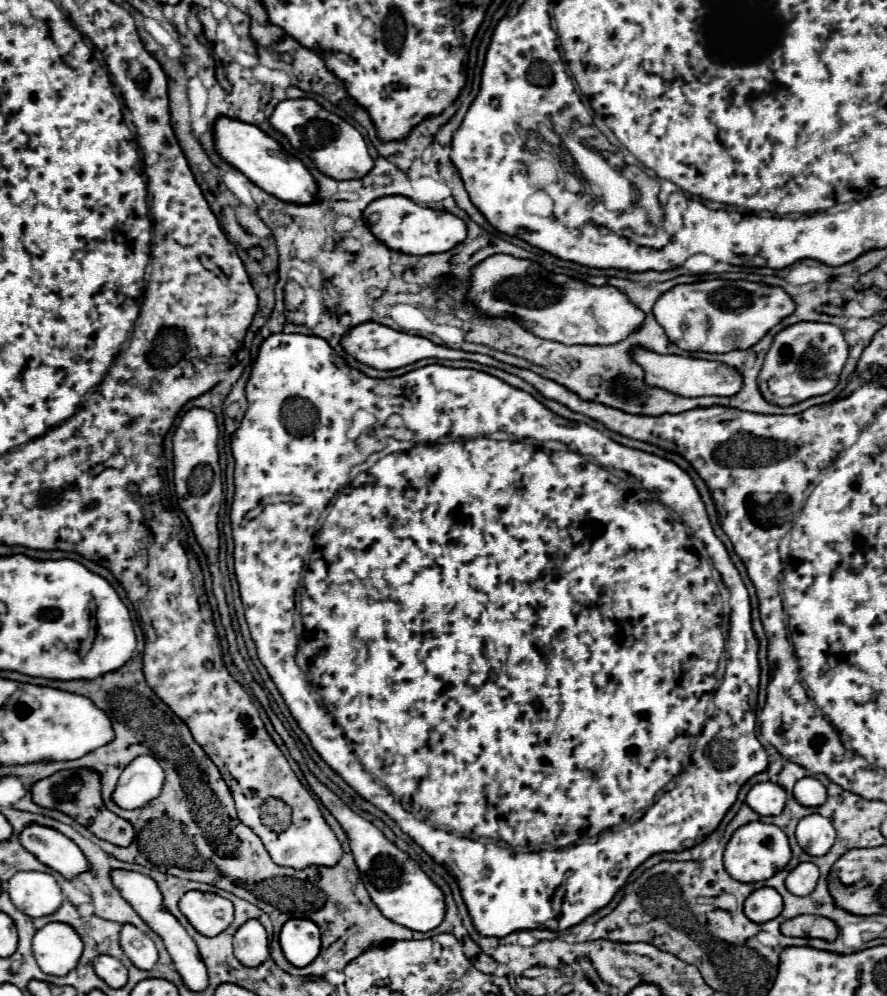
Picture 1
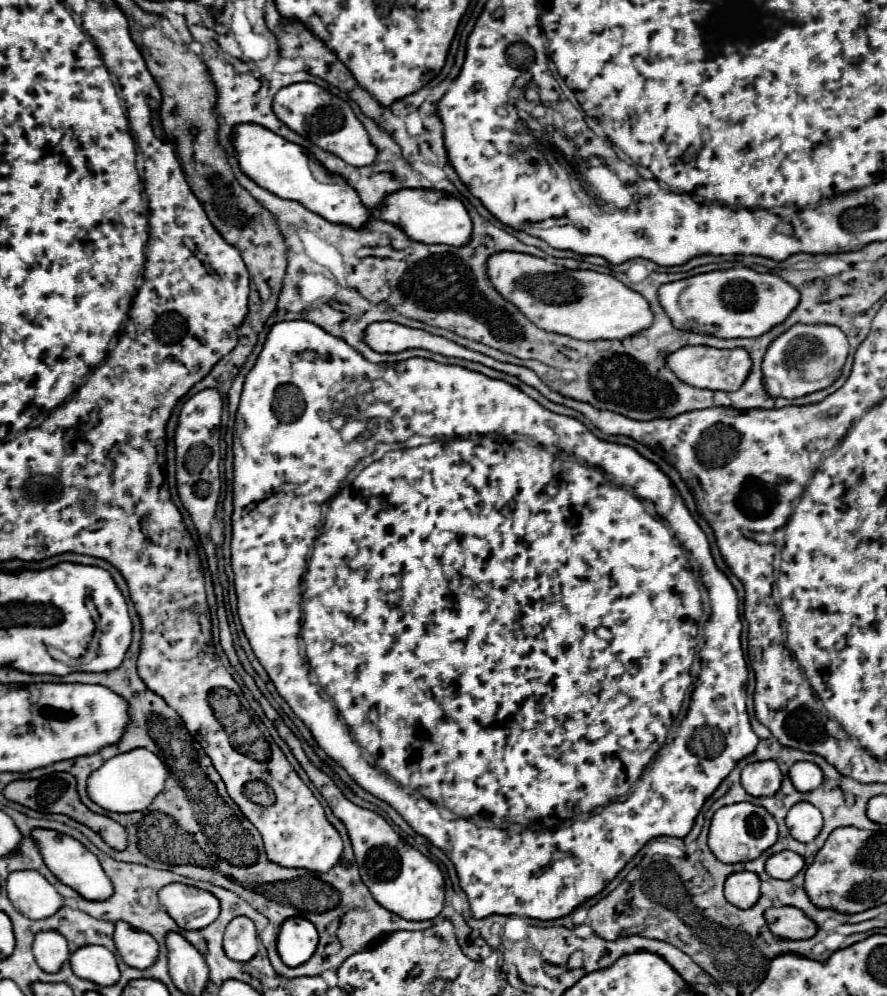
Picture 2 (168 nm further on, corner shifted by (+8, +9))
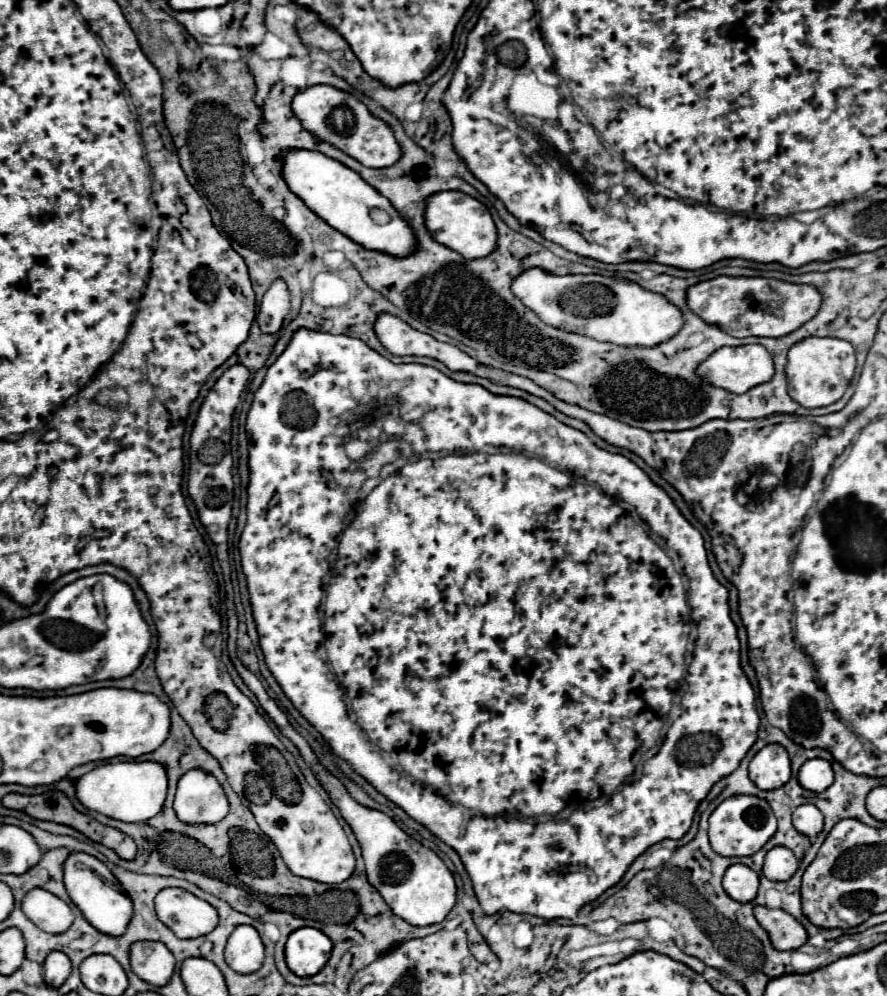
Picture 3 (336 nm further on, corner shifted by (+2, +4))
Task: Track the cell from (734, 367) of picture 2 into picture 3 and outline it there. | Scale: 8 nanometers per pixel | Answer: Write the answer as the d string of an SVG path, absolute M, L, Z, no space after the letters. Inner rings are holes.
M743 345L743 347L721 347L717 349L701 367L697 369L701 379L707 383L713 383L715 387L733 391L733 393L745 393L755 385L767 383L775 375L775 365L771 353L763 345Z

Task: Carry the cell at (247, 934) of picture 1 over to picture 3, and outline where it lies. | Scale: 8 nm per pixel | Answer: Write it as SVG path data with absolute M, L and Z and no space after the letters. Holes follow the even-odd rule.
M239 925L231 933L225 947L227 965L237 973L247 975L257 971L263 965L263 959L265 955L263 955L263 943L259 933L249 925Z

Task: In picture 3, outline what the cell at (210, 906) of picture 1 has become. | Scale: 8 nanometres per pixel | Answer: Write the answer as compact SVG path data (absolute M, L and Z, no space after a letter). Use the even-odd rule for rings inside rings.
M163 889L155 897L157 917L181 939L207 935L217 927L217 911L185 889Z

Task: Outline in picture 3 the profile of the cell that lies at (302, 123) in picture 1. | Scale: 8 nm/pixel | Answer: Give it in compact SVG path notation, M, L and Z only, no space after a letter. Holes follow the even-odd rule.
M331 85L309 87L295 95L293 111L301 119L303 127L313 131L317 139L333 143L337 149L345 151L365 167L391 167L401 157L401 147L393 135L393 129L383 119L371 115L367 105L347 91L335 89Z

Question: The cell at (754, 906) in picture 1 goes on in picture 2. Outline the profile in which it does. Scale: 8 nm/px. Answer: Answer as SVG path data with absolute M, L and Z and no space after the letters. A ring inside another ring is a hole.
M753 872L731 874L725 882L725 898L737 908L753 908L761 898L761 880Z

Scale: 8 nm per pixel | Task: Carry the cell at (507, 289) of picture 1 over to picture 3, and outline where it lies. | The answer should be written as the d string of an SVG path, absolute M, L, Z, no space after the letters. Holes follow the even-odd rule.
M529 269L513 279L511 289L541 317L543 323L615 345L653 347L669 341L685 325L683 313L677 305L669 303L661 293L647 291L621 277L549 275L541 269Z

